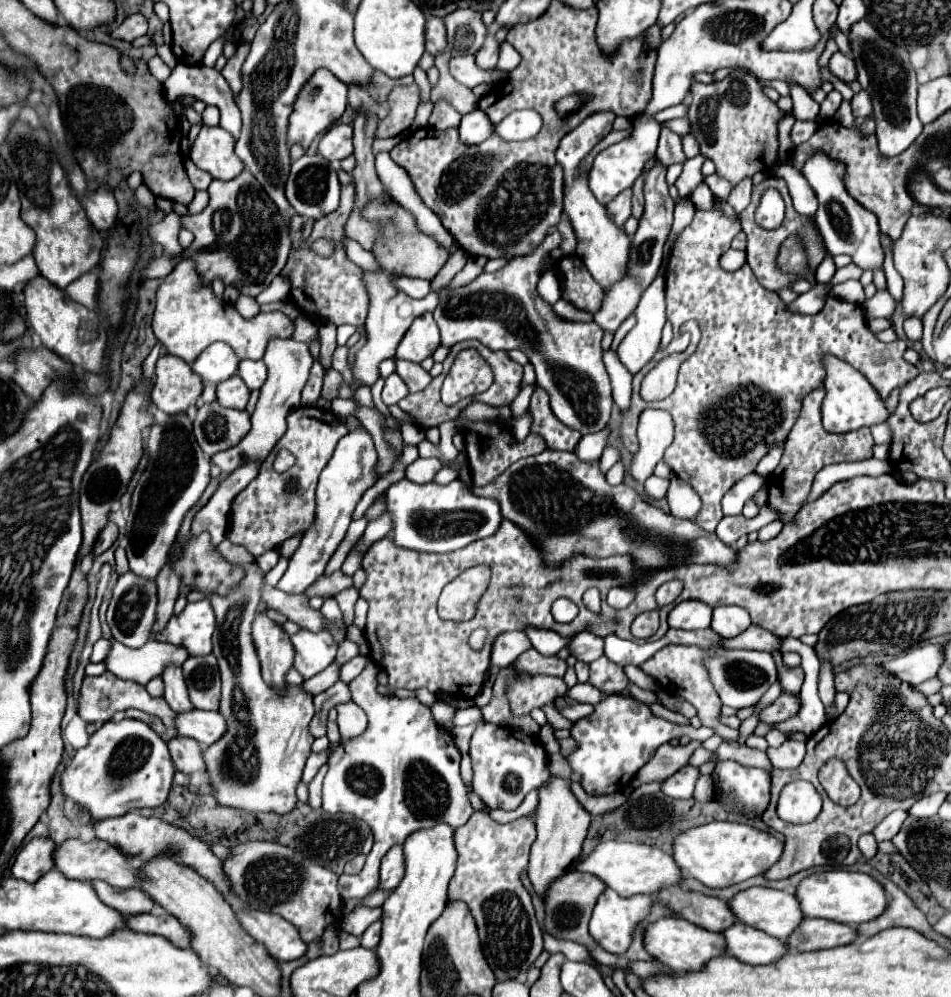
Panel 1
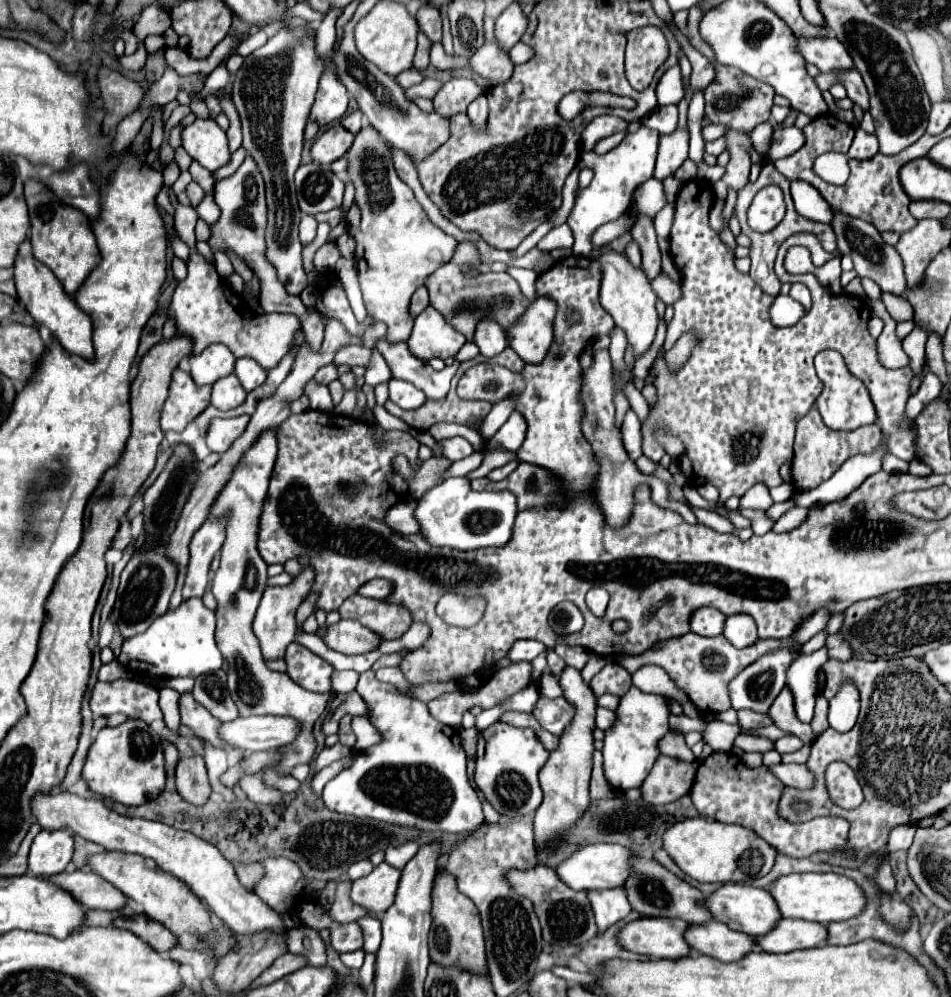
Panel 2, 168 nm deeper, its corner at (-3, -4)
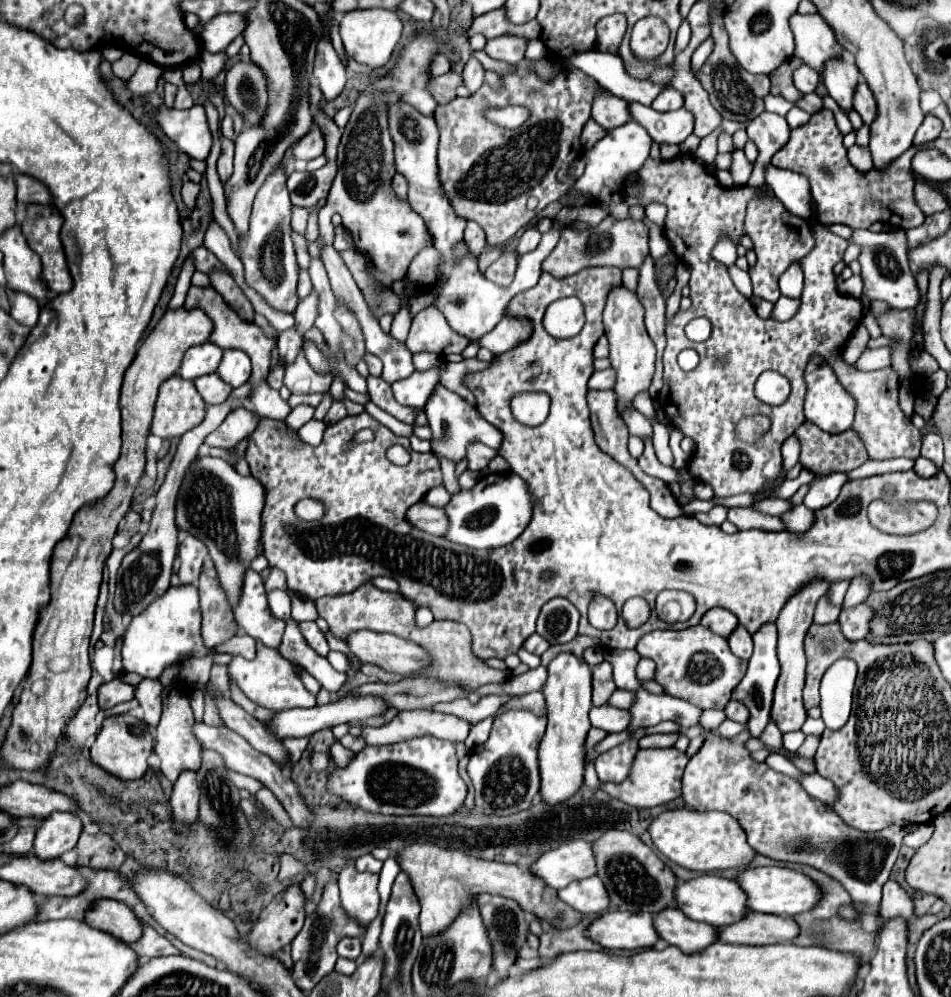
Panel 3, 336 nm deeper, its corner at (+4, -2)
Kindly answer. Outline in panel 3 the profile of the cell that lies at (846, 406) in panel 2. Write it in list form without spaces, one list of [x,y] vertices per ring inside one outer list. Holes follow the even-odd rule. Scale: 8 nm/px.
[[[811,356],[807,370],[805,370],[805,382],[807,382],[807,396],[805,396],[805,416],[813,424],[817,424],[821,430],[829,434],[839,434],[851,428],[853,418],[855,418],[855,406],[853,396],[845,392],[845,388],[839,384],[833,368],[821,358],[821,356]]]

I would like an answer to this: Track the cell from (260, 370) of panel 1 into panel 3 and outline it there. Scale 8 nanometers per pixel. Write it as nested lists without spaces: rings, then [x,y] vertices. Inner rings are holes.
[[[223,350],[223,360],[221,360],[217,372],[227,384],[237,388],[249,380],[251,360],[241,350]]]

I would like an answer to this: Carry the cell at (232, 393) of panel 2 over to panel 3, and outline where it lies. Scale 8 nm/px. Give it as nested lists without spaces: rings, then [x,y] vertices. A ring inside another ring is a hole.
[[[217,372],[201,376],[201,378],[193,380],[193,384],[197,386],[197,390],[203,396],[205,404],[221,404],[229,398],[229,394],[233,390],[229,384],[225,384],[221,380],[221,376],[217,376]]]

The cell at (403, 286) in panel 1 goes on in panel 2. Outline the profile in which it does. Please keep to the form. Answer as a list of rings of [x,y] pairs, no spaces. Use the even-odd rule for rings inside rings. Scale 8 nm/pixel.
[[[420,286],[420,288],[412,294],[412,300],[410,300],[410,308],[408,308],[408,312],[410,312],[412,318],[416,318],[426,306],[428,306],[428,290],[424,290],[424,286]]]

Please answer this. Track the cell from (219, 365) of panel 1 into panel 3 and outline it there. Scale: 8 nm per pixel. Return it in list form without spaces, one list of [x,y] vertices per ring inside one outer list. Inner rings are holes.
[[[205,342],[201,346],[193,346],[185,352],[179,374],[185,380],[195,380],[199,376],[213,374],[217,370],[217,364],[221,362],[221,356],[223,356],[223,350],[211,342]]]

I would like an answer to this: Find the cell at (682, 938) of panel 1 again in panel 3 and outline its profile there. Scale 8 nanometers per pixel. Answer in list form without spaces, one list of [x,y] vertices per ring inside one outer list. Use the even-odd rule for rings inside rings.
[[[605,912],[591,924],[589,938],[609,950],[653,948],[659,940],[649,912]]]

